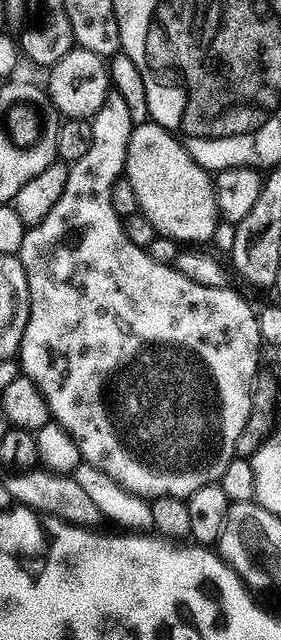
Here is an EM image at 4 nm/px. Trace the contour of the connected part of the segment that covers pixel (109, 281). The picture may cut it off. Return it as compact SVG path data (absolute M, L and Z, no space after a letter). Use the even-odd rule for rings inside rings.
M108 92L105 103L101 103L101 107L96 111L94 117L90 118L90 122L93 143L89 143L89 151L86 155L82 159L77 159L68 168L65 191L61 195L61 199L57 199L57 207L53 207L53 211L49 211L49 215L45 215L42 223L30 226L23 234L23 242L17 256L25 271L31 306L29 307L25 335L19 344L17 360L21 366L22 376L37 383L41 395L45 395L45 403L49 407L54 424L60 425L71 436L73 443L77 443L80 458L109 475L110 479L123 486L128 493L135 493L135 481L139 481L139 473L143 473L143 469L135 469L135 465L131 465L131 461L127 461L127 457L123 457L123 453L119 453L119 445L115 445L115 437L111 437L111 425L107 425L107 417L103 417L103 405L99 405L99 381L103 381L103 377L107 377L107 369L115 369L115 365L119 365L119 361L123 361L123 357L131 357L131 353L135 353L135 349L139 349L139 341L143 341L143 337L163 337L163 341L183 341L183 345L195 345L195 349L199 349L199 353L203 353L203 357L207 357L207 365L211 365L211 369L215 369L215 377L219 377L219 389L223 389L223 429L227 429L227 453L235 453L235 440L237 435L241 435L241 431L251 414L253 404L251 384L254 383L255 372L259 369L259 349L261 350L259 318L256 310L254 308L251 310L250 303L241 294L234 293L233 288L219 289L195 283L171 265L162 265L154 261L147 254L146 249L137 247L137 243L129 243L129 235L125 235L123 222L117 215L117 211L113 211L113 203L111 202L113 183L125 173L129 139L133 128L129 119L129 107L125 104L125 99L121 97L119 92Z

